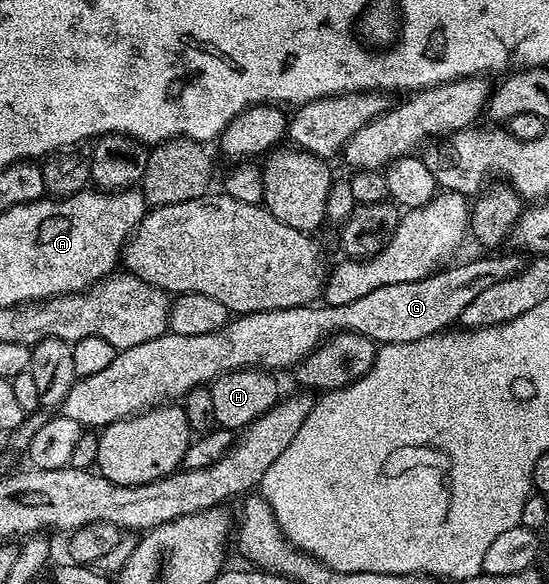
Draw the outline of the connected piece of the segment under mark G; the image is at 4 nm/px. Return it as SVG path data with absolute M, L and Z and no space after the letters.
M517 251L514 252L495 260L451 263L423 280L382 286L347 305L247 312L235 315L212 334L167 331L160 338L152 338L152 342L140 342L140 346L121 349L105 370L75 380L72 390L68 390L60 405L61 415L72 418L72 422L82 425L83 429L101 430L112 422L155 407L167 398L186 396L192 389L209 385L226 372L241 368L293 369L313 348L335 332L364 334L379 345L416 342L420 338L435 336L458 321L464 306L468 306L476 294L522 271L524 260L517 256Z

